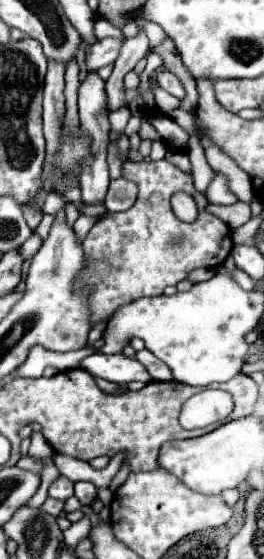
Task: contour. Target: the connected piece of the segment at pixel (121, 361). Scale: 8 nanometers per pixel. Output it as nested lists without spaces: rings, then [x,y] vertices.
[[[123,352],[117,354],[91,354],[81,362],[81,368],[91,372],[97,378],[117,382],[117,384],[129,384],[133,380],[151,382],[151,376],[145,372],[145,368],[135,360],[125,356]]]

